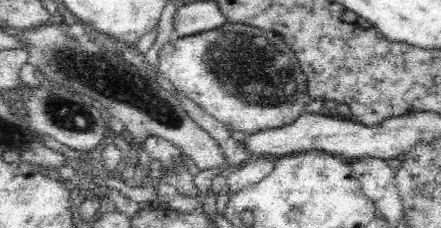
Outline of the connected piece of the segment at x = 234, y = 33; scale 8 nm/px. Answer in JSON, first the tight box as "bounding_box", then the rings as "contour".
{"bounding_box":[158,22,312,134],"contour":[[[226,22],[219,28],[191,36],[179,37],[176,41],[165,43],[158,52],[158,57],[158,72],[161,73],[166,80],[169,80],[177,91],[183,92],[185,96],[191,98],[203,112],[207,112],[207,114],[211,114],[215,120],[223,122],[229,131],[239,130],[239,132],[243,132],[244,134],[255,134],[255,132],[261,132],[261,130],[281,128],[283,125],[291,124],[294,120],[297,120],[299,115],[304,111],[304,106],[312,101],[306,92],[308,89],[306,74],[301,70],[295,51],[291,50],[287,44],[283,44],[283,39],[277,36],[277,34],[273,34],[273,31],[264,31],[260,28],[241,23]]]}

